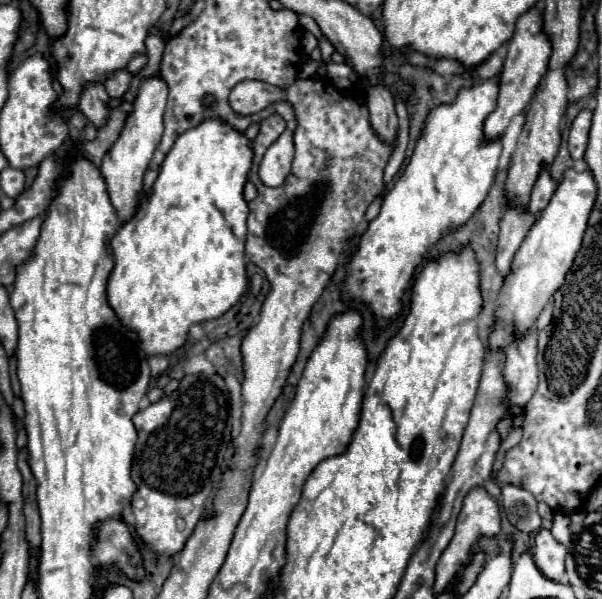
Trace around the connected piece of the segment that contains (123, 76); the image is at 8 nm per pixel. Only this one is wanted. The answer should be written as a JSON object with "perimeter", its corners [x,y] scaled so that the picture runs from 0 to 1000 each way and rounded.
{"perimeter":[[[198,117],[181,134],[174,134],[174,150],[184,164],[204,164],[204,157],[214,150],[214,137],[218,124],[211,117]]]}

